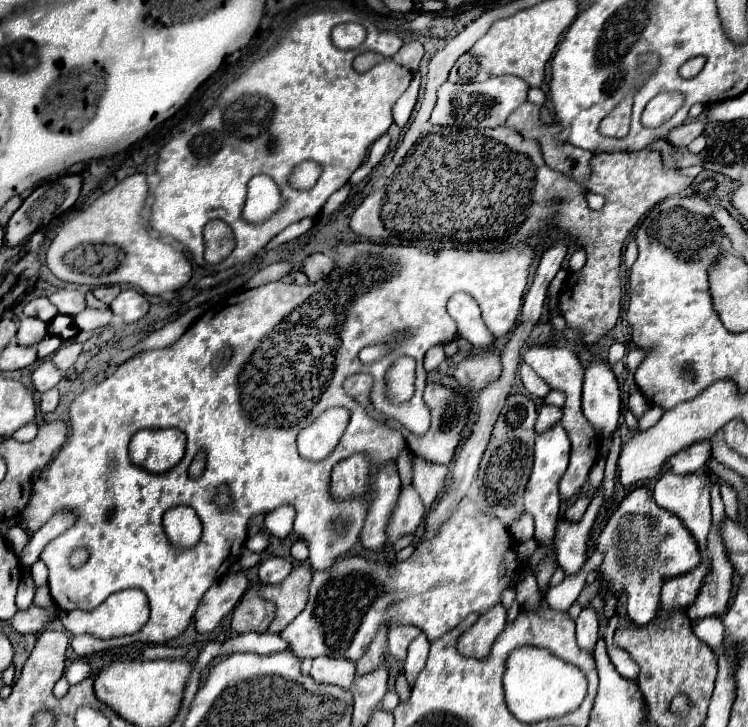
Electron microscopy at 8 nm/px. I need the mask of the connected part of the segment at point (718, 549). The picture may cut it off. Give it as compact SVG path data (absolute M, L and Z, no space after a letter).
M717 482L711 484L711 508L712 508L712 530L708 536L708 548L706 554L712 562L710 572L704 580L704 586L700 590L700 596L696 602L686 610L686 616L690 622L706 616L716 616L726 612L726 604L730 598L730 588L732 588L732 564L724 552L722 540L718 536L718 524L725 518L724 506L719 492L720 485Z

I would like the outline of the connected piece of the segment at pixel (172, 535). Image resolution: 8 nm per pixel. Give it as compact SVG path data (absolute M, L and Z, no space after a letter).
M178 506L178 508L170 508L164 514L164 530L172 544L180 548L190 548L200 540L202 524L192 508Z

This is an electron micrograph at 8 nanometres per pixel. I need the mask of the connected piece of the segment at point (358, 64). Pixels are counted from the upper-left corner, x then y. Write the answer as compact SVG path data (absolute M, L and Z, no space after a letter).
M364 52L364 54L360 54L360 56L354 58L354 70L356 72L366 72L368 68L372 68L374 64L378 64L382 60L384 58L380 54L376 54L376 52Z

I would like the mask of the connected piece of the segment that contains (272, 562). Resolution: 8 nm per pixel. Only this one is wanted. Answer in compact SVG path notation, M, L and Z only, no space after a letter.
M271 556L261 562L258 575L263 584L278 584L292 572L292 562L288 558Z

